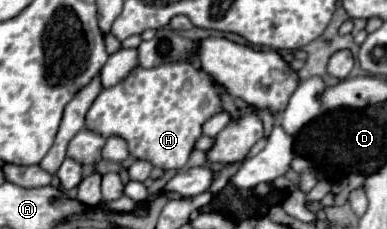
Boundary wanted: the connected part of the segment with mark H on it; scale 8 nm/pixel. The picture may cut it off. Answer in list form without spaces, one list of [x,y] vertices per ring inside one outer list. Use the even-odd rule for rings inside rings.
[[[182,62],[182,64],[162,64],[156,68],[136,68],[126,80],[122,80],[120,84],[112,86],[112,88],[104,88],[98,98],[94,100],[94,104],[90,106],[88,114],[86,114],[86,128],[108,136],[120,136],[128,142],[128,150],[132,156],[146,160],[162,170],[180,170],[192,148],[194,142],[198,140],[198,136],[202,134],[202,122],[206,118],[210,118],[212,114],[220,112],[220,100],[218,100],[218,90],[216,90],[216,82],[202,70],[198,70],[194,64]]]

